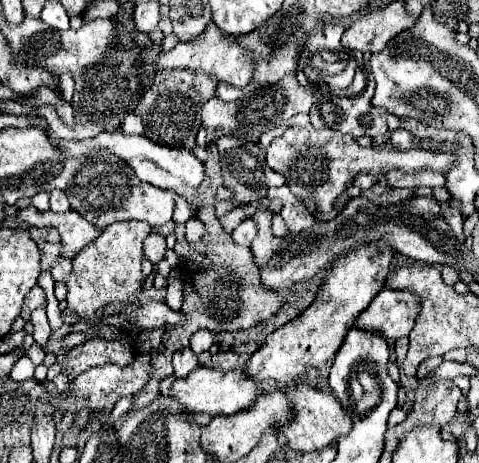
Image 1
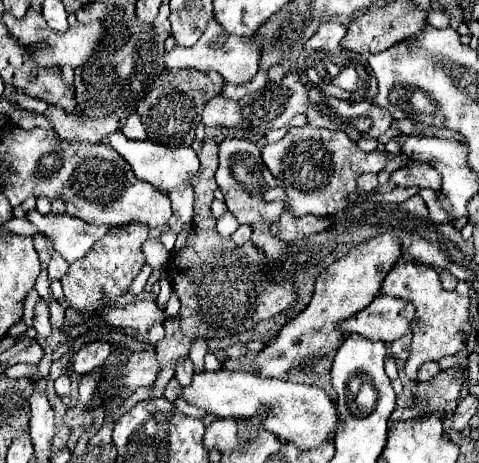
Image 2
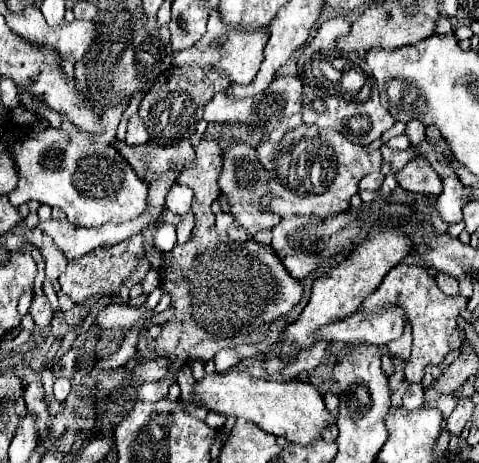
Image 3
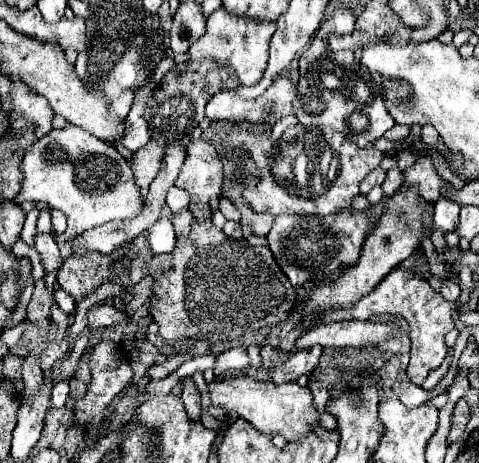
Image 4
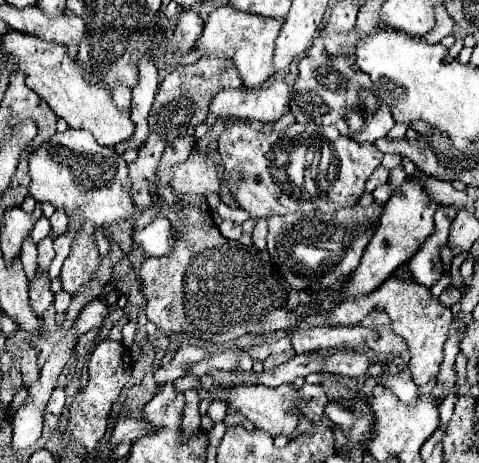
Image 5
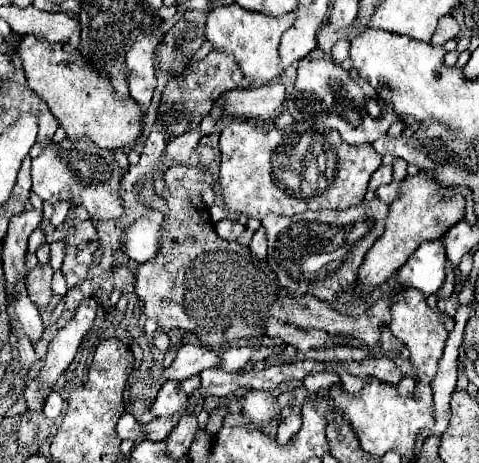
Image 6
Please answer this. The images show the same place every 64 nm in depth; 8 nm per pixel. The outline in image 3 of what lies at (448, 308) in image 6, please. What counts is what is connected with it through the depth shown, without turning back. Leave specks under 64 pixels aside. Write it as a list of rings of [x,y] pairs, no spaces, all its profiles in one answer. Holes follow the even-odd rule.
[[[438,272],[438,274],[436,274],[436,284],[438,284],[438,288],[440,288],[444,294],[448,294],[448,296],[458,296],[458,294],[460,294],[460,292],[458,292],[458,282],[456,282],[454,278],[450,278],[448,274]]]

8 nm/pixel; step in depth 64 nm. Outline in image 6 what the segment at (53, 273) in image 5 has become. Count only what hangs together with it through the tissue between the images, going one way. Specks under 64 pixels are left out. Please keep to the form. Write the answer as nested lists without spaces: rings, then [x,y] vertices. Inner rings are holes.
[[[64,242],[50,244],[50,264],[52,264],[52,270],[54,270],[54,272],[60,270],[62,258],[64,258]]]

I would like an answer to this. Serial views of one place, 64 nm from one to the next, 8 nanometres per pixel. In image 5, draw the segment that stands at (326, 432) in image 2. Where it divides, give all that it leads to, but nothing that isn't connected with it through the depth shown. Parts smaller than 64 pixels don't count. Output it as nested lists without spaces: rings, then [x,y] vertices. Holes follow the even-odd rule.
[[[282,384],[278,388],[266,388],[266,386],[236,386],[236,388],[226,388],[226,390],[218,390],[214,394],[218,400],[228,402],[232,408],[236,408],[240,414],[244,414],[256,428],[278,436],[278,434],[286,434],[292,436],[292,432],[298,426],[300,416],[296,414],[298,410],[298,392],[294,386],[290,384]]]

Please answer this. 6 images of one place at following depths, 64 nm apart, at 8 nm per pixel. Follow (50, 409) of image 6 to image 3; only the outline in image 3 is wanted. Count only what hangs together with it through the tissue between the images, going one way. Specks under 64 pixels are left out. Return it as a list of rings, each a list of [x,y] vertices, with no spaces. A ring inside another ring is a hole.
[[[58,378],[58,380],[54,382],[54,398],[56,398],[58,402],[64,402],[68,394],[70,394],[70,380],[68,380],[68,378]]]

